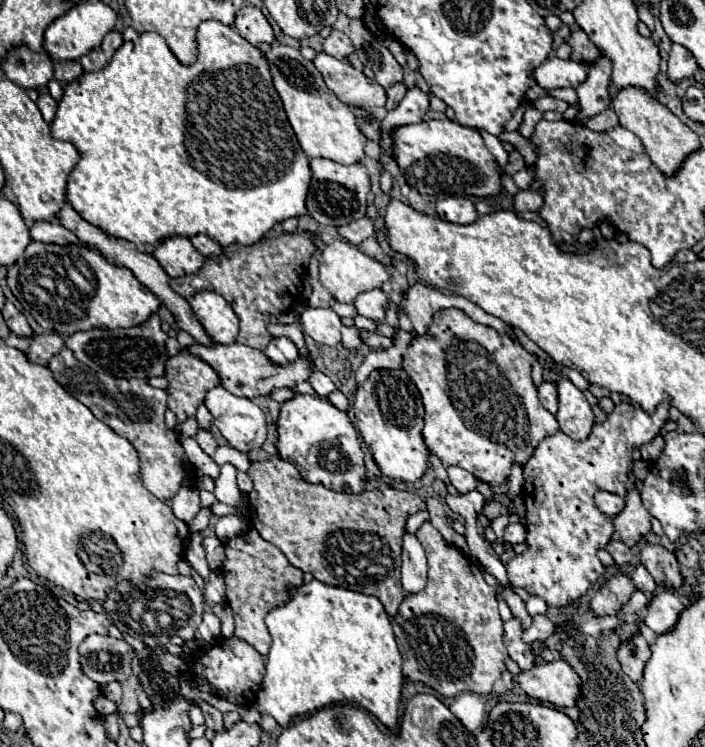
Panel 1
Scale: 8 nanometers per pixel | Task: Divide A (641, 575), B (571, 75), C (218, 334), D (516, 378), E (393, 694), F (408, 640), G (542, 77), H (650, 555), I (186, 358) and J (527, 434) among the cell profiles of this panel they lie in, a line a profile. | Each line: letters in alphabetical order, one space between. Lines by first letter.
A
B G
C
D J
E
F
H
I

